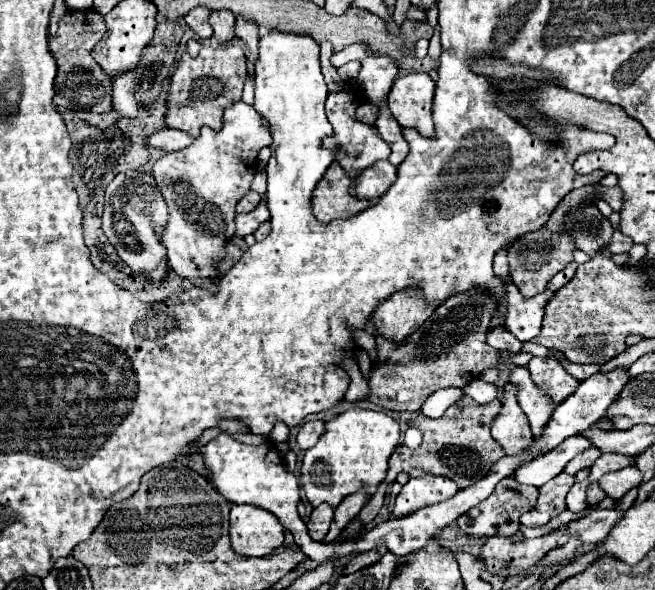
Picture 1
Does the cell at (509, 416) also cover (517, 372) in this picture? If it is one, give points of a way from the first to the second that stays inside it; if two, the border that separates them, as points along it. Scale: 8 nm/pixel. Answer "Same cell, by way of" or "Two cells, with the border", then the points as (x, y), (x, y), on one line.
Two cells, with the border (509, 382), (516, 388), (518, 405), (520, 405), (525, 416), (527, 416), (535, 438)

